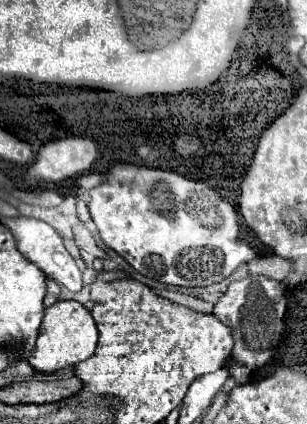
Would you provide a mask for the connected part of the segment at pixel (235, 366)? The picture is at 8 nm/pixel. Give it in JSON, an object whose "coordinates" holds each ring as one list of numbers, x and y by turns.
{"coordinates":[[230,358,228,364,230,364,230,376,232,376,238,384,246,384,246,382,250,382,250,370,248,370,246,366,240,366,234,358]]}

